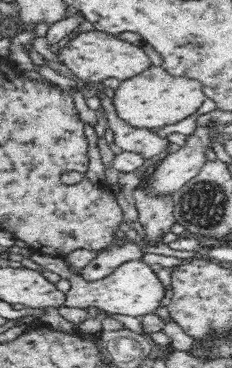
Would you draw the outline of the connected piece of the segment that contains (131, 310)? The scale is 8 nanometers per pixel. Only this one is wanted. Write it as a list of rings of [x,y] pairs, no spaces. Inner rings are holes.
[[[35,252],[30,259],[37,262],[43,270],[58,272],[61,279],[70,281],[70,289],[65,293],[65,303],[63,303],[67,307],[87,310],[87,307],[91,306],[106,311],[106,313],[121,313],[121,315],[139,318],[145,314],[155,313],[155,309],[160,306],[159,303],[165,295],[163,284],[157,278],[157,274],[141,260],[126,261],[107,277],[97,281],[87,281],[80,274],[70,271],[61,256],[53,257]]]

